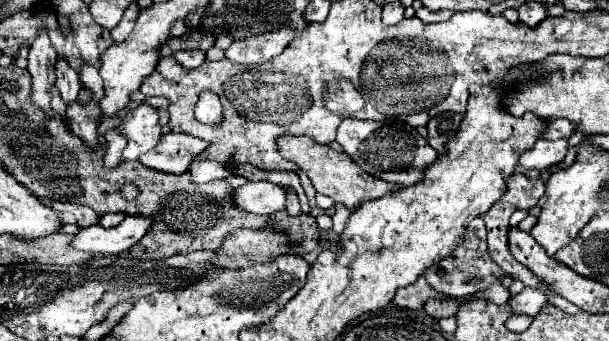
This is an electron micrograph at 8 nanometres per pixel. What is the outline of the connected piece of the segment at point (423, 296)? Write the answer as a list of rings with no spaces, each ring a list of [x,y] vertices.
[[[420,276],[414,284],[410,286],[404,286],[396,292],[392,304],[398,306],[398,308],[408,308],[408,310],[420,310],[424,306],[424,302],[428,298],[438,298],[440,294],[438,292],[432,292],[432,288],[426,284],[426,278]]]

